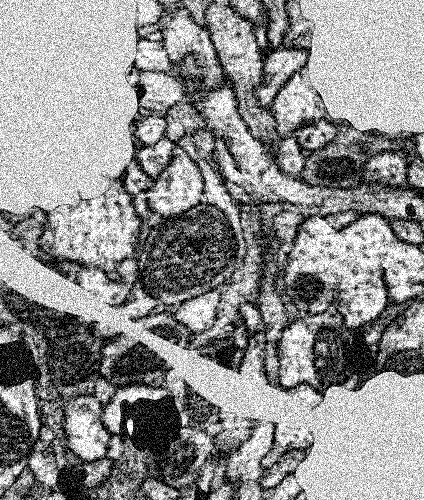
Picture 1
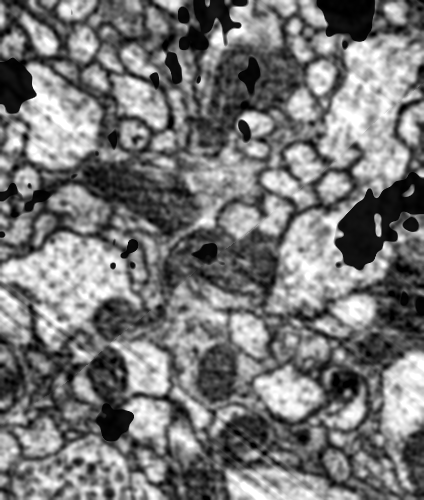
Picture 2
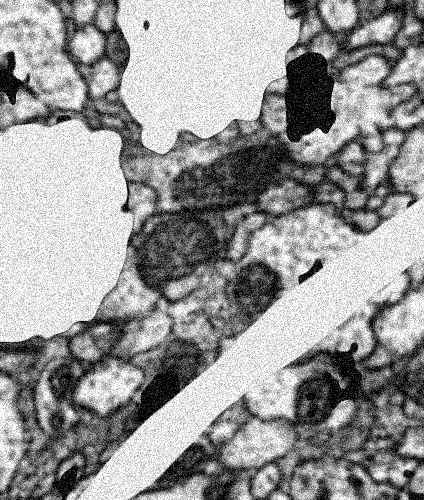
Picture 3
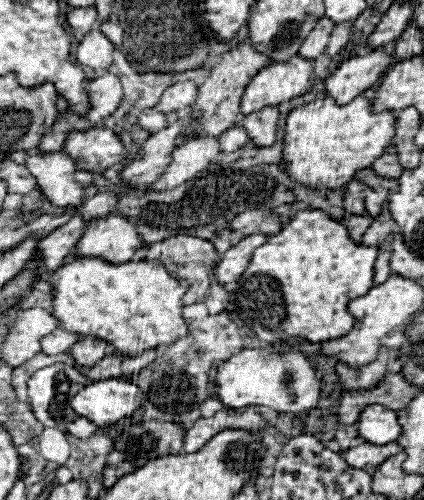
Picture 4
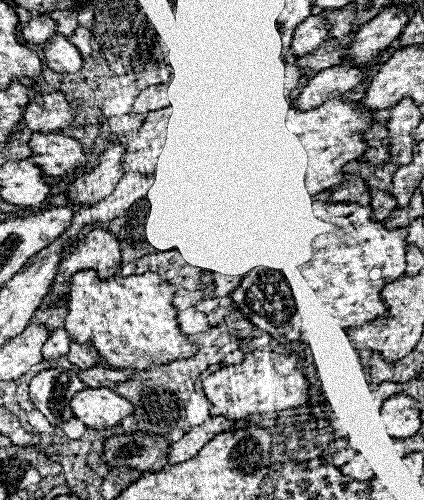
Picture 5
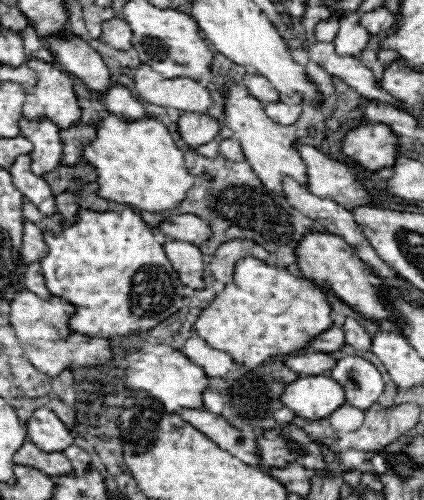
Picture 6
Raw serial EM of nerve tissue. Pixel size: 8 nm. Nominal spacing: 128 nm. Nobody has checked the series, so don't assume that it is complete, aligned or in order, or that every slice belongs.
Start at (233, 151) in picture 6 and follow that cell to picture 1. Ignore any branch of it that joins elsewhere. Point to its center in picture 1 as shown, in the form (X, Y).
(287, 154)

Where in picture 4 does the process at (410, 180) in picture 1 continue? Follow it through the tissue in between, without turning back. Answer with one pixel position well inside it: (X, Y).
(386, 167)

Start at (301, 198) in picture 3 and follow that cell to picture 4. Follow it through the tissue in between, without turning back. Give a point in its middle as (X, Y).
(260, 221)

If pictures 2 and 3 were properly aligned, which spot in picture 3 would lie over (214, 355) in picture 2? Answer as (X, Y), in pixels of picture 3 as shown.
(188, 345)

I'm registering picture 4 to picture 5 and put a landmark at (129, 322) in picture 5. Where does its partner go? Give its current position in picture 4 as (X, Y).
(139, 308)

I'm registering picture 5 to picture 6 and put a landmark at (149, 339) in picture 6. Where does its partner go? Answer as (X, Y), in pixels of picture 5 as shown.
(266, 344)

